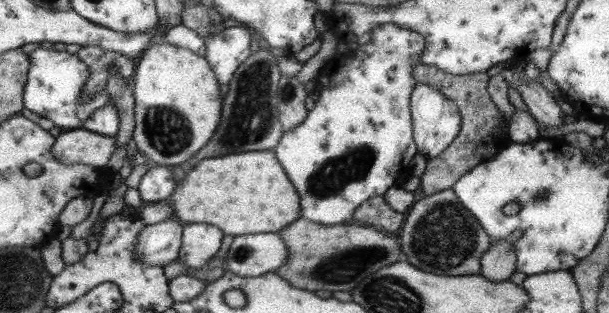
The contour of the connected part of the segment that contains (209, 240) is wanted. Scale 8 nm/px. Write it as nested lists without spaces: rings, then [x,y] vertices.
[[[184,224],[179,260],[191,268],[207,265],[219,252],[224,236],[220,228],[211,226],[211,224]]]

